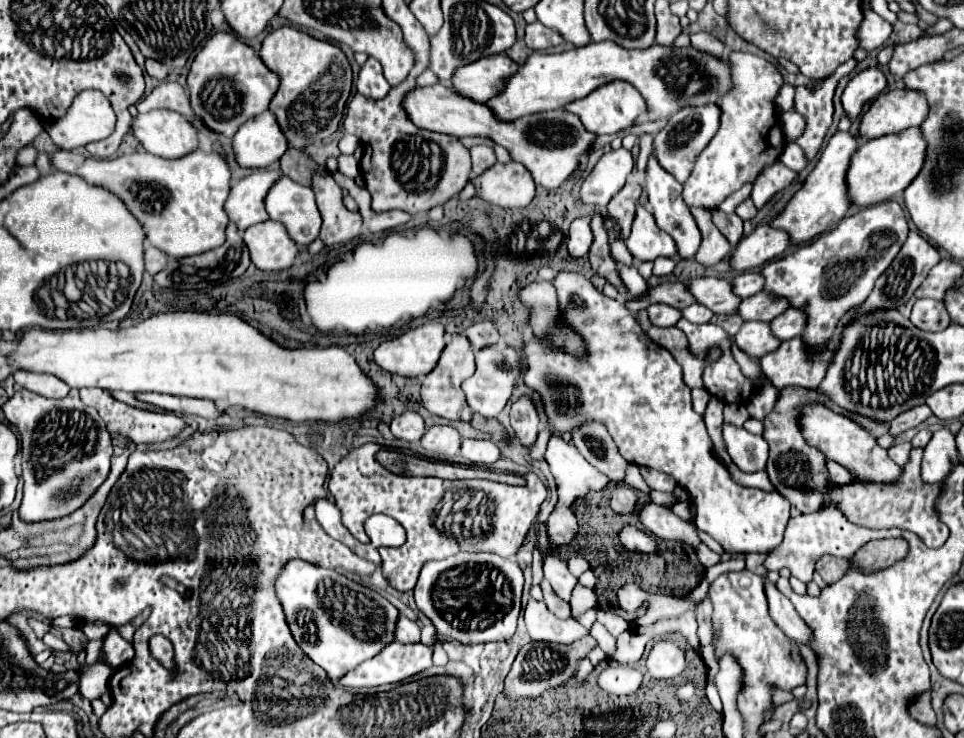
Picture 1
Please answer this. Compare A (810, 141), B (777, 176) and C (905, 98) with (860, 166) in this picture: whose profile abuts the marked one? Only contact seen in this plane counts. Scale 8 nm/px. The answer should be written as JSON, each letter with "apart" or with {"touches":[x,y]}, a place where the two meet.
{"A":"apart","B":"apart","C":{"touches":[892,132]}}

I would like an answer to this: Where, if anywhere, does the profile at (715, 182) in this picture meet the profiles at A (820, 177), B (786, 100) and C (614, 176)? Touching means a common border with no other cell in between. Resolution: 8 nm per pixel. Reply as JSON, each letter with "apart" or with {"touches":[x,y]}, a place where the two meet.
{"A":"apart","B":{"touches":[776,97]},"C":"apart"}

